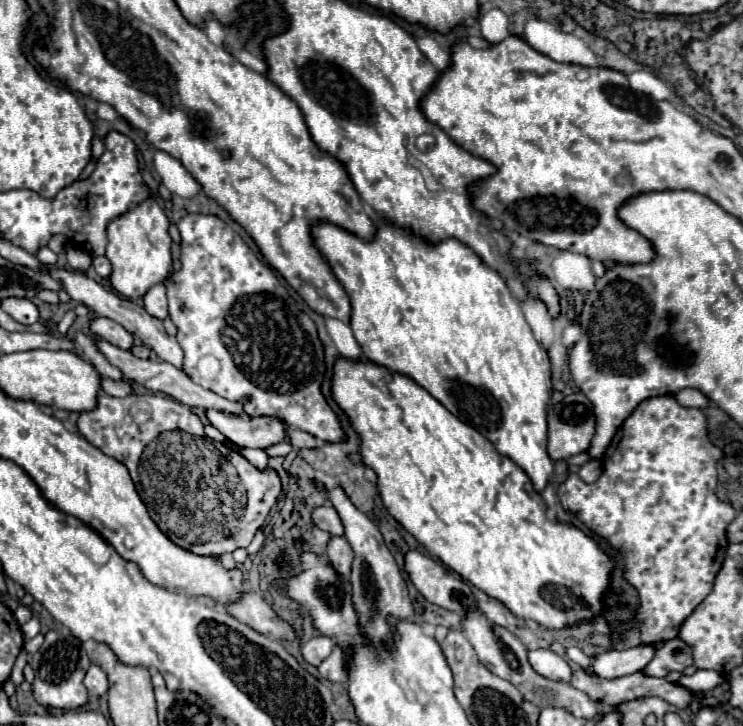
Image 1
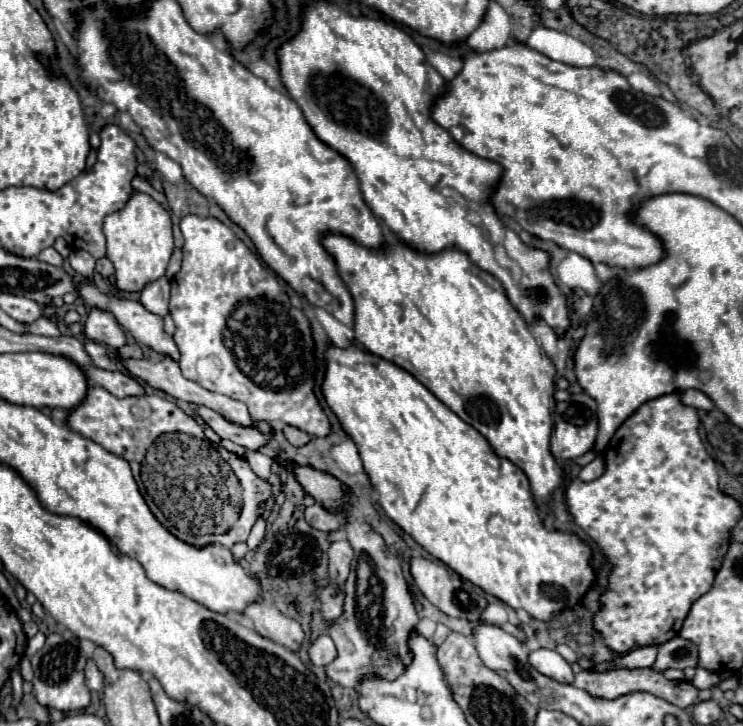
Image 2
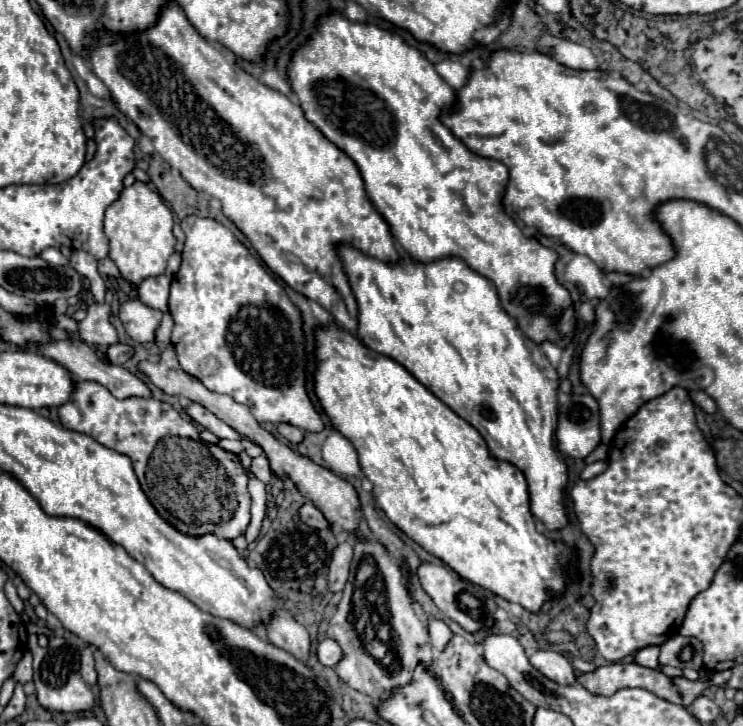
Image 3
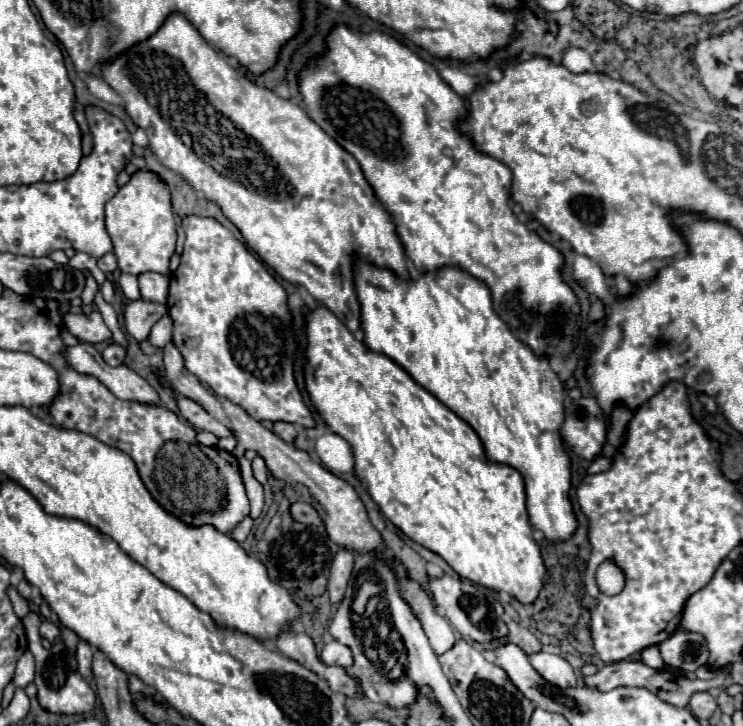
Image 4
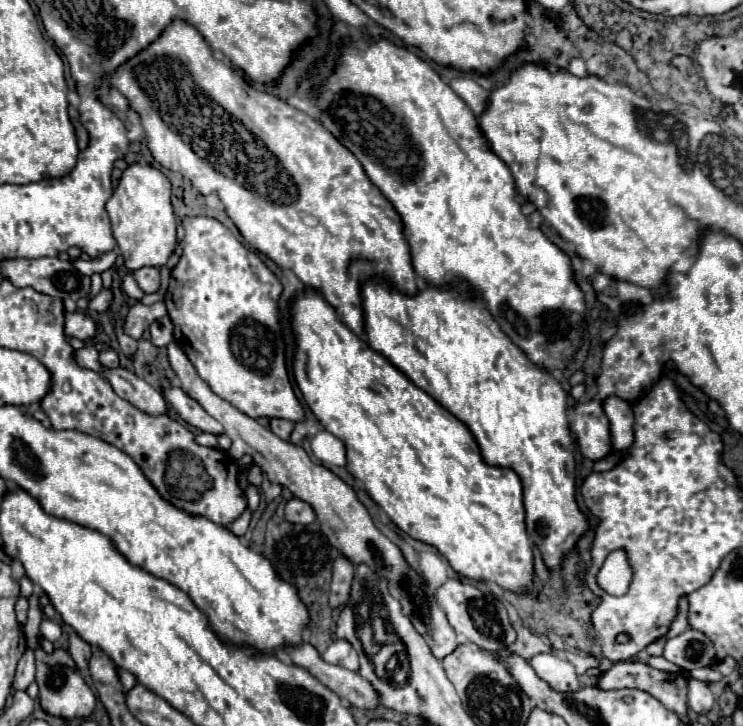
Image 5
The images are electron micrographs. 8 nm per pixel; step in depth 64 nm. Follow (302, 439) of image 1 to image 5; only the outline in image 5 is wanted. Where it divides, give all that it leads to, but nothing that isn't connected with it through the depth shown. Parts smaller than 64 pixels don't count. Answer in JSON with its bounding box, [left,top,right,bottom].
[270,420,294,440]

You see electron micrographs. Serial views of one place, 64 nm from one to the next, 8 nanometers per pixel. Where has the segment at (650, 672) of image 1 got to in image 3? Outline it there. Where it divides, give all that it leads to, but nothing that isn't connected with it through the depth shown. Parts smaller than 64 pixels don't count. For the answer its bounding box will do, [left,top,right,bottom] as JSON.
[660,636,702,668]

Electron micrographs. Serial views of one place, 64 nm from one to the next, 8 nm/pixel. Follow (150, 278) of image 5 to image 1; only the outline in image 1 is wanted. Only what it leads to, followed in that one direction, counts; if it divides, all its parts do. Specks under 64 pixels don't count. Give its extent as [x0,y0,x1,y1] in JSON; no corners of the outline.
[144,284,168,320]

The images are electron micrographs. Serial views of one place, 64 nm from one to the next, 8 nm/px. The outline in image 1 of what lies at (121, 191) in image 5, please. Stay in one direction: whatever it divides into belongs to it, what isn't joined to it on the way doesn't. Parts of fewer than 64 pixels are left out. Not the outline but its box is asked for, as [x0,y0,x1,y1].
[106,198,172,300]

